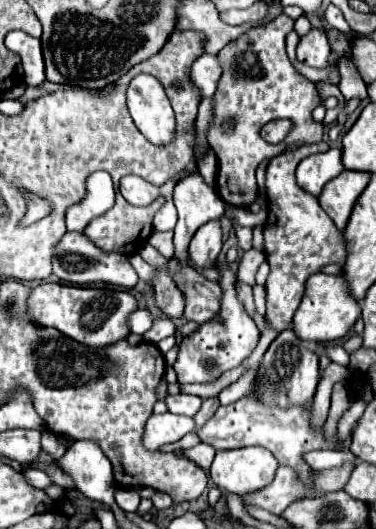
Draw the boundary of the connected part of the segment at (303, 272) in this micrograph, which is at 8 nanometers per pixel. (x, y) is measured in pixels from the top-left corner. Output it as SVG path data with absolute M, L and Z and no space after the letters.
M303 145L303 147L295 149L295 151L289 151L289 153L277 155L275 159L271 159L271 163L269 163L269 167L266 169L265 192L267 197L267 211L269 211L269 215L267 215L267 221L265 221L265 231L263 231L263 235L265 235L265 257L267 257L267 263L269 263L269 267L271 267L271 273L269 273L269 279L267 279L267 285L265 285L265 289L267 289L267 319L269 319L271 327L275 327L277 331L283 331L283 329L287 329L287 327L291 325L293 313L297 311L297 307L299 307L299 303L301 303L301 297L303 297L303 293L305 293L305 281L307 281L307 277L313 275L313 273L317 273L323 265L329 265L329 263L343 263L343 261L345 261L345 239L343 239L343 233L339 233L339 229L335 227L335 223L333 223L333 221L329 219L329 215L321 209L317 197L313 197L313 195L309 195L307 191L299 189L297 183L295 183L295 167L299 165L299 161L305 159L305 157L309 157L311 153L321 153L321 151L327 151L327 149L329 149L329 145Z

